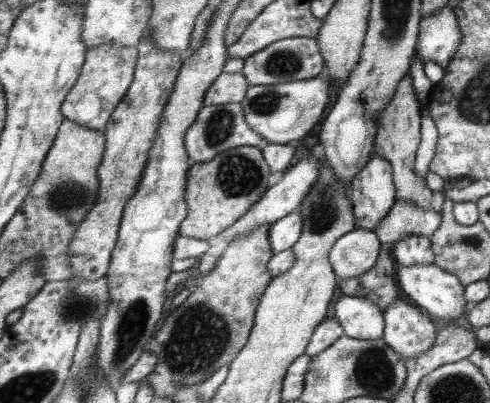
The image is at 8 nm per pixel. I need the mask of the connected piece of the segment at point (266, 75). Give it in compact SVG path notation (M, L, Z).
M288 37L274 41L262 51L253 53L244 60L241 71L250 86L276 85L287 81L312 79L325 71L325 57L322 55L318 42L310 37Z

